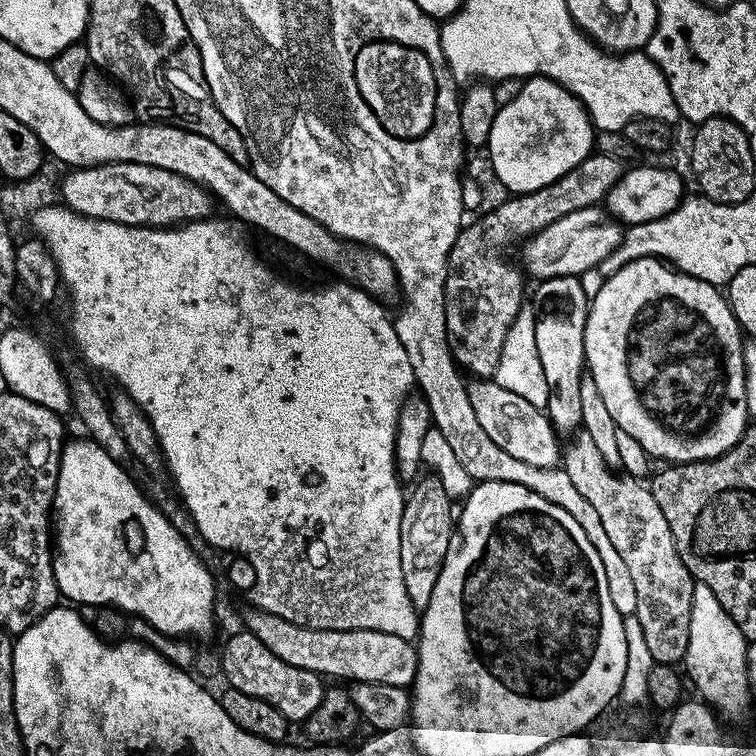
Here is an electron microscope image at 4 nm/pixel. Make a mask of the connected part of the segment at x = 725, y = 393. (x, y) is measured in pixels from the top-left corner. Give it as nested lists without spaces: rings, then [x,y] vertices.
[[[647,256],[622,266],[622,270],[607,277],[602,290],[598,290],[596,297],[589,303],[584,331],[584,359],[587,375],[594,378],[594,386],[598,386],[602,394],[602,402],[606,402],[607,408],[610,409],[610,418],[614,418],[617,428],[621,432],[630,434],[630,438],[636,439],[638,446],[642,446],[642,450],[647,452],[649,457],[656,459],[657,456],[658,459],[664,460],[660,462],[668,464],[685,464],[699,460],[713,460],[726,454],[726,450],[733,448],[750,426],[743,362],[745,343],[745,337],[742,335],[736,316],[732,313],[732,307],[728,305],[725,293],[717,285],[707,284],[704,280],[687,276],[685,272],[673,270],[665,261],[655,256]]]

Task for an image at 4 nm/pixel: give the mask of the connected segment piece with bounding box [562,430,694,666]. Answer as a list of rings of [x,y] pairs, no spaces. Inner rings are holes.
[[[580,430],[569,440],[572,441],[566,444],[562,454],[562,467],[566,474],[570,474],[570,482],[574,482],[578,494],[582,494],[582,498],[586,498],[586,502],[598,510],[602,530],[606,530],[614,550],[618,550],[622,562],[626,562],[630,570],[634,590],[638,593],[635,616],[638,622],[642,622],[646,647],[655,663],[679,665],[690,642],[694,578],[686,570],[674,546],[670,526],[666,526],[666,517],[662,515],[662,510],[658,510],[658,502],[654,502],[651,487],[635,476],[609,468],[598,446],[594,446],[590,434]]]

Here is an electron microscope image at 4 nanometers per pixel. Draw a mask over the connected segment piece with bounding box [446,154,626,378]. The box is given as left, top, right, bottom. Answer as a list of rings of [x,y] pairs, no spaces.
[[[599,154],[587,156],[578,162],[578,166],[574,166],[574,170],[550,186],[513,195],[508,198],[512,200],[502,201],[473,224],[468,222],[461,227],[448,259],[446,330],[452,358],[465,373],[473,372],[471,375],[476,378],[495,377],[506,334],[526,304],[525,273],[517,265],[516,269],[508,264],[500,248],[510,247],[515,240],[523,241],[574,210],[597,207],[625,171],[625,161],[618,158],[606,158]]]

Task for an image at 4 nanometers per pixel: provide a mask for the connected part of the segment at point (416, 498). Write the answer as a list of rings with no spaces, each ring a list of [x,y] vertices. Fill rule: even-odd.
[[[435,474],[421,475],[411,488],[402,510],[400,557],[402,578],[406,582],[406,594],[415,608],[422,610],[430,602],[430,594],[434,594],[438,574],[442,570],[448,548],[454,539],[454,508],[452,512],[454,500],[446,494],[439,476]]]

